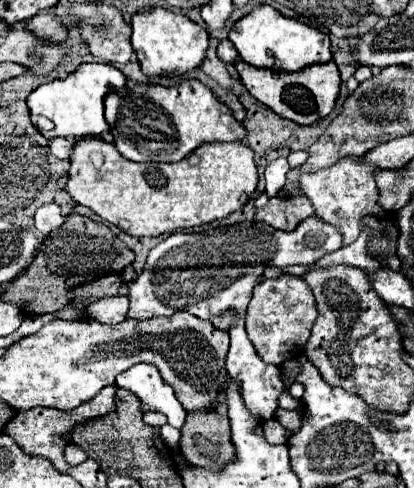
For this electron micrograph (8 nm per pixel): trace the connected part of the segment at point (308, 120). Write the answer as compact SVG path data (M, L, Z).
M237 62L235 68L239 72L241 82L251 92L253 98L257 98L261 104L271 108L281 118L287 118L295 124L311 126L311 124L319 122L321 118L329 116L335 108L335 100L339 96L339 86L341 86L341 76L339 76L335 62L315 64L315 66L309 66L309 68L295 72L295 74L277 72L275 78L273 78L271 70L251 68L249 64L243 64L243 62Z

